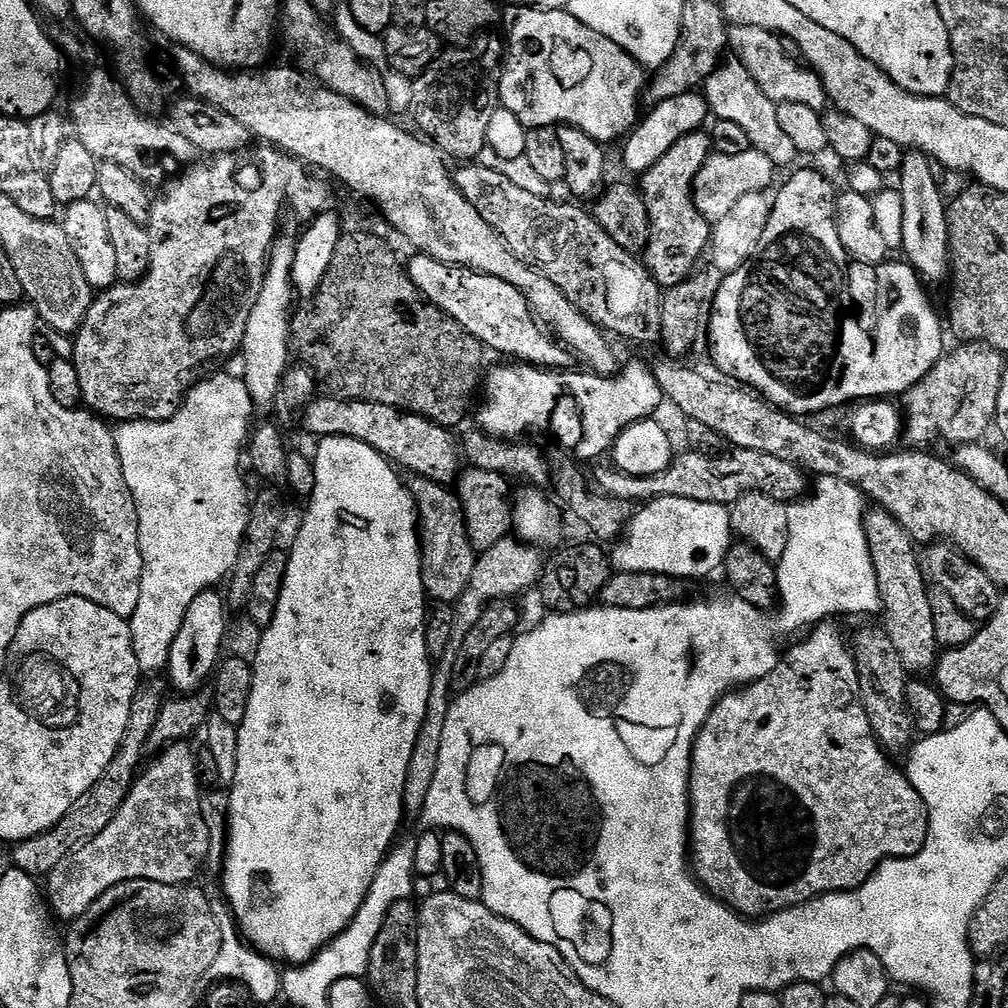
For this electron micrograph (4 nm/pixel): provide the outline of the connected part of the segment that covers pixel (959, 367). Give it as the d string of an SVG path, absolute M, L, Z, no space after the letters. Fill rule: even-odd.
M960 346L941 356L940 361L918 381L914 387L903 393L902 432L912 446L930 446L935 440L945 440L951 446L963 446L983 441L988 427L993 427L998 406L998 390L1006 374L1005 357L987 346Z

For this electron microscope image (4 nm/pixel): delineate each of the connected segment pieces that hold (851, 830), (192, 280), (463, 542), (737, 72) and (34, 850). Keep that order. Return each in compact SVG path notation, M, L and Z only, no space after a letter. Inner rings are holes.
M820 622L811 629L812 633L805 638L801 644L796 644L788 653L783 653L782 659L777 663L776 669L770 674L766 674L761 680L755 680L754 683L741 687L739 690L733 690L726 696L721 696L719 704L712 709L708 715L708 721L700 732L696 735L696 744L692 748L692 779L690 781L690 868L700 887L708 893L709 896L718 899L731 908L732 911L740 913L745 918L767 918L773 912L783 912L785 908L794 908L797 904L807 904L810 900L815 900L818 896L827 896L829 892L851 892L854 888L860 888L868 879L872 877L873 872L884 863L885 860L894 860L906 856L916 856L924 849L924 844L928 840L928 822L930 816L930 806L921 795L914 790L914 786L909 782L907 776L907 753L904 747L891 747L880 734L875 730L872 718L865 712L865 702L861 699L861 690L859 682L859 672L856 669L856 662L849 645L844 645L844 640L840 637L840 632L836 628L831 628L831 623Z
M260 146L253 160L243 160L244 156L213 155L205 162L197 162L185 167L175 178L169 179L164 193L153 199L148 214L148 237L150 238L150 258L148 259L148 271L144 273L144 279L135 284L117 282L111 288L105 288L93 299L91 306L80 329L74 334L76 345L72 348L70 363L76 369L76 381L80 387L80 399L97 417L108 422L123 422L126 420L169 420L175 412L184 404L184 397L193 387L195 372L203 370L207 364L228 356L232 351L239 349L244 343L244 331L246 322L252 313L252 307L258 302L260 288L264 284L264 276L268 272L268 258L272 254L272 245L278 239L276 231L280 228L280 215L284 212L284 203L289 200L292 208L300 216L315 218L321 213L327 213L332 208L332 192L320 180L311 176L313 173L296 157L287 152L279 151L271 146Z
M421 479L417 483L411 485L410 491L418 505L418 531L424 557L424 591L429 601L441 600L452 606L470 582L472 571L468 569L468 564L474 559L474 548L464 530L464 518L457 493L447 492L450 490L445 485L432 483L427 479Z
M732 58L727 62L721 63L716 72L710 74L707 81L702 85L702 95L708 103L709 113L716 120L725 120L730 122L733 129L744 131L744 136L749 140L751 147L757 152L766 154L774 166L780 164L795 165L798 159L798 153L794 142L782 131L782 126L778 123L778 107L770 98L762 94L756 81L745 72L740 65L740 61Z
M145 683L141 686L136 692L136 697L132 699L132 713L124 742L120 745L120 749L116 752L108 769L105 770L104 777L57 822L56 827L51 828L48 832L43 832L40 836L19 841L13 847L16 849L12 852L11 863L15 868L37 878L47 878L71 852L75 852L85 842L102 834L102 830L106 830L106 826L110 826L114 814L118 814L122 802L128 797L128 791L132 788L138 775L138 769L141 767L140 755L146 752L148 735L154 722L158 722L160 707L164 704L165 699L165 693L160 693L158 685Z

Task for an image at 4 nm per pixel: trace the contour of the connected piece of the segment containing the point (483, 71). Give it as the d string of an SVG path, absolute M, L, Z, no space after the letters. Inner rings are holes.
M490 34L477 40L468 49L441 51L436 61L415 77L411 115L416 115L416 124L425 132L423 135L445 157L453 156L454 159L460 160L456 162L475 161L481 152L487 149L490 114L495 111L499 101L500 73L504 65L504 42L498 37L499 35Z

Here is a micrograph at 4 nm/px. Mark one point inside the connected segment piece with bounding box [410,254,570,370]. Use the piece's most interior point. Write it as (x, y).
(496, 314)

